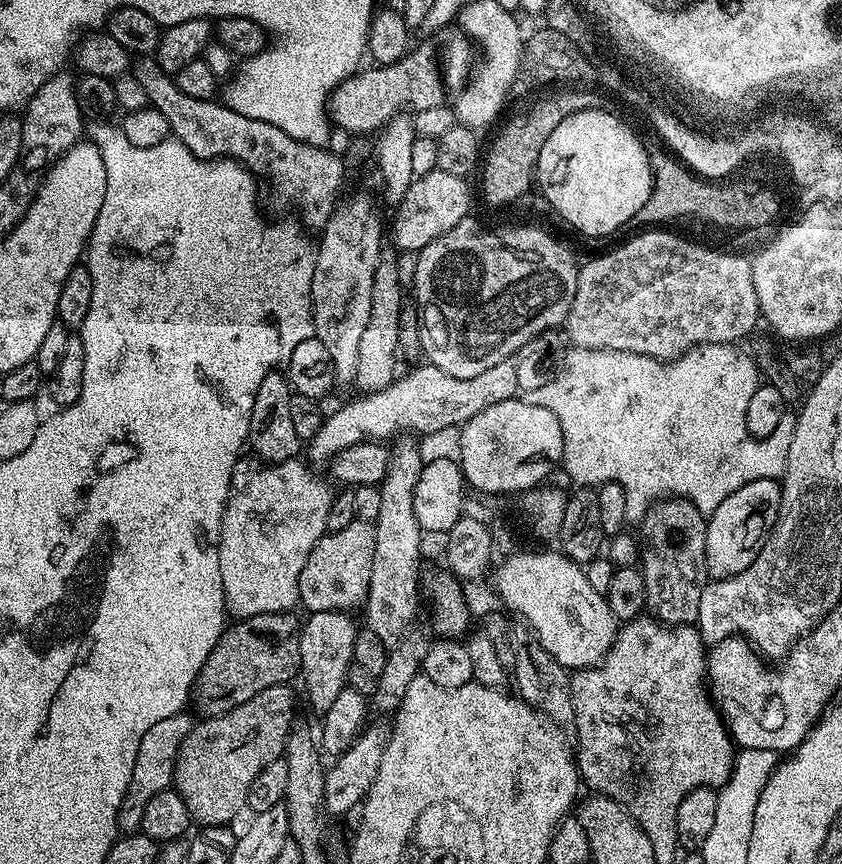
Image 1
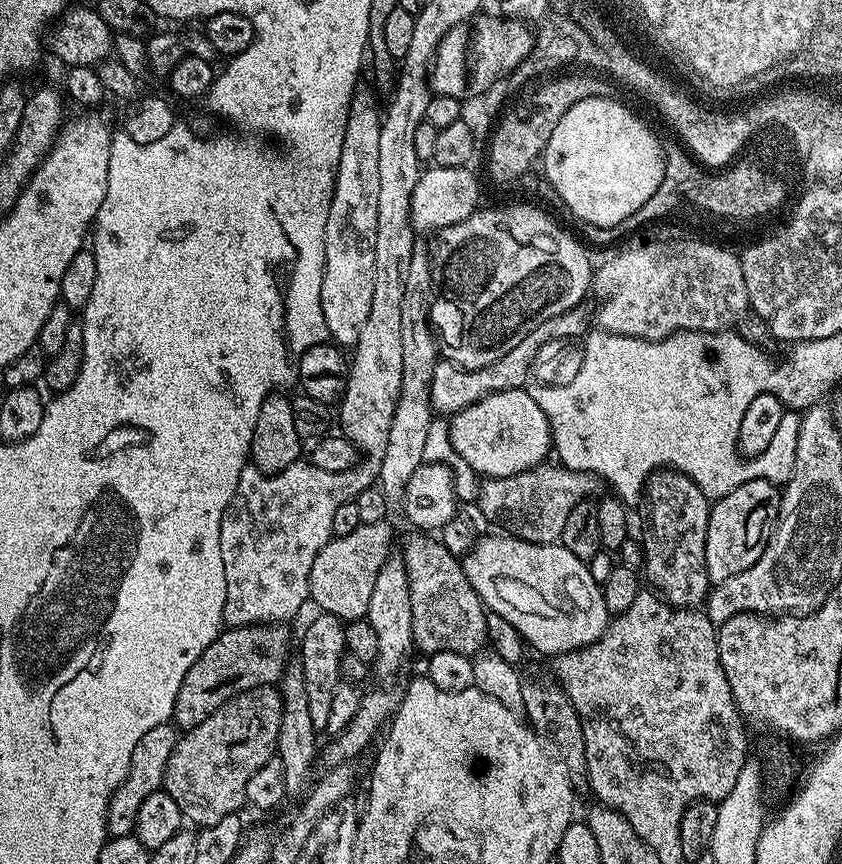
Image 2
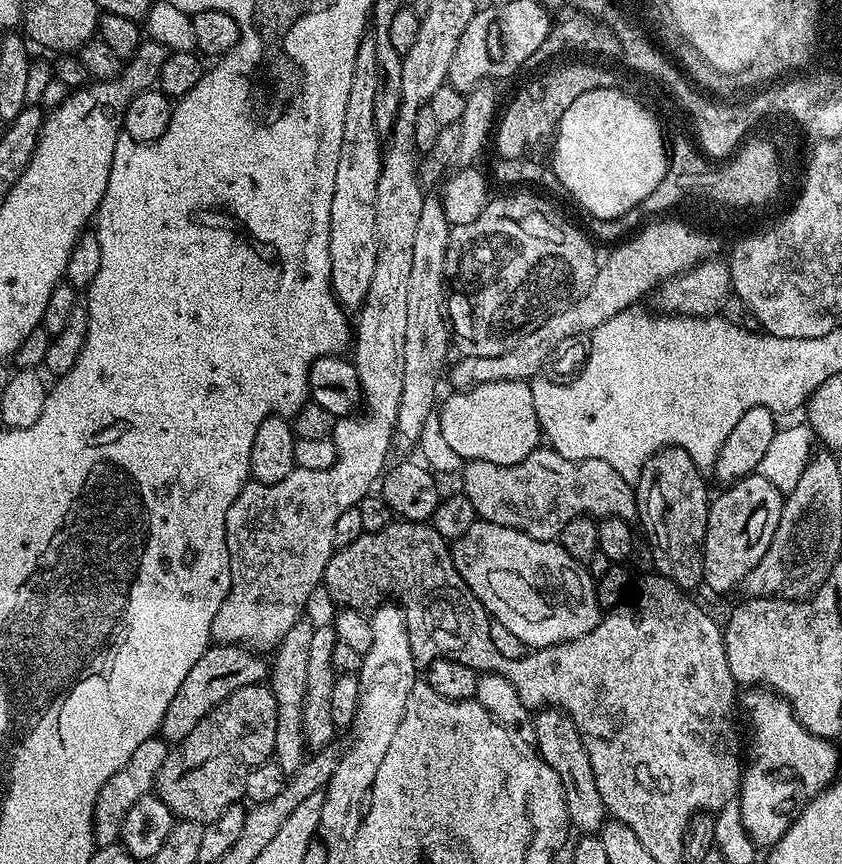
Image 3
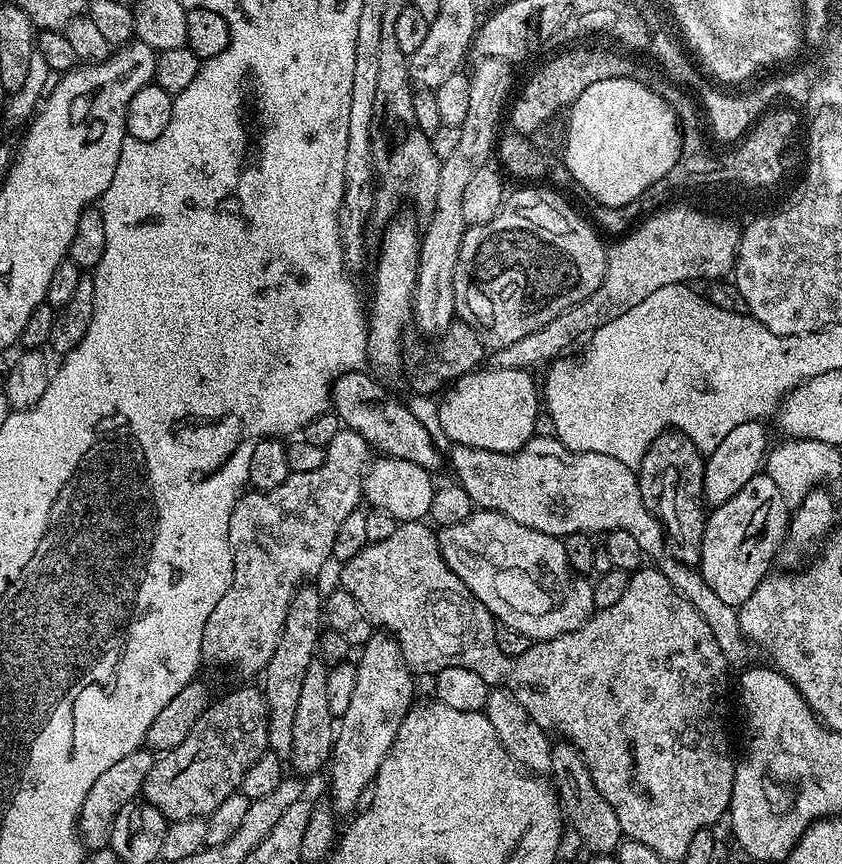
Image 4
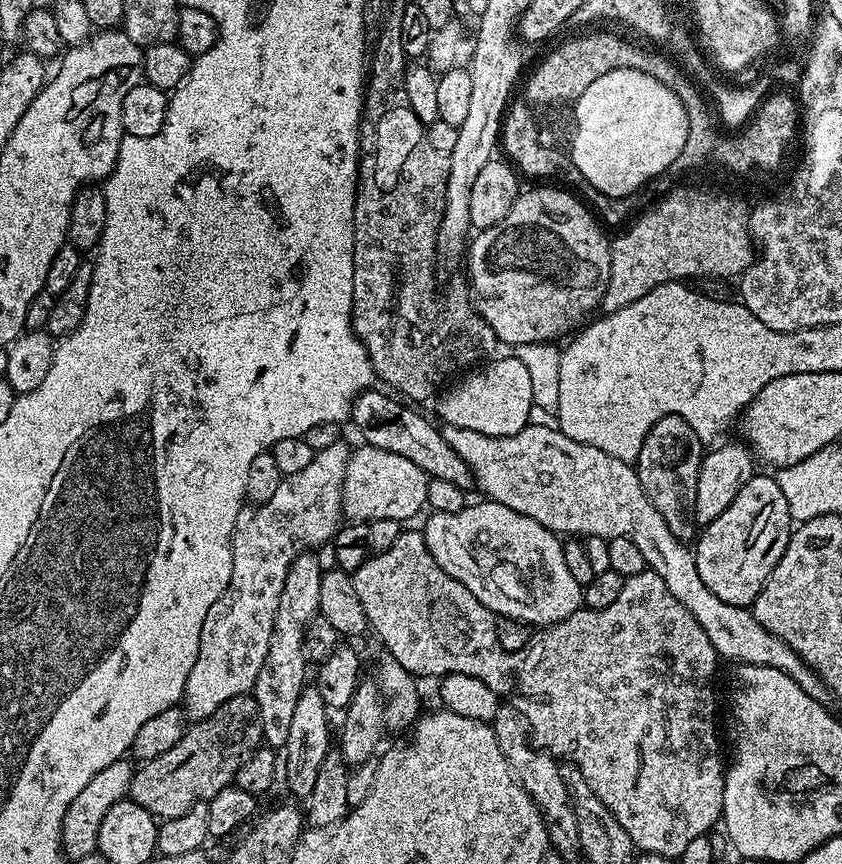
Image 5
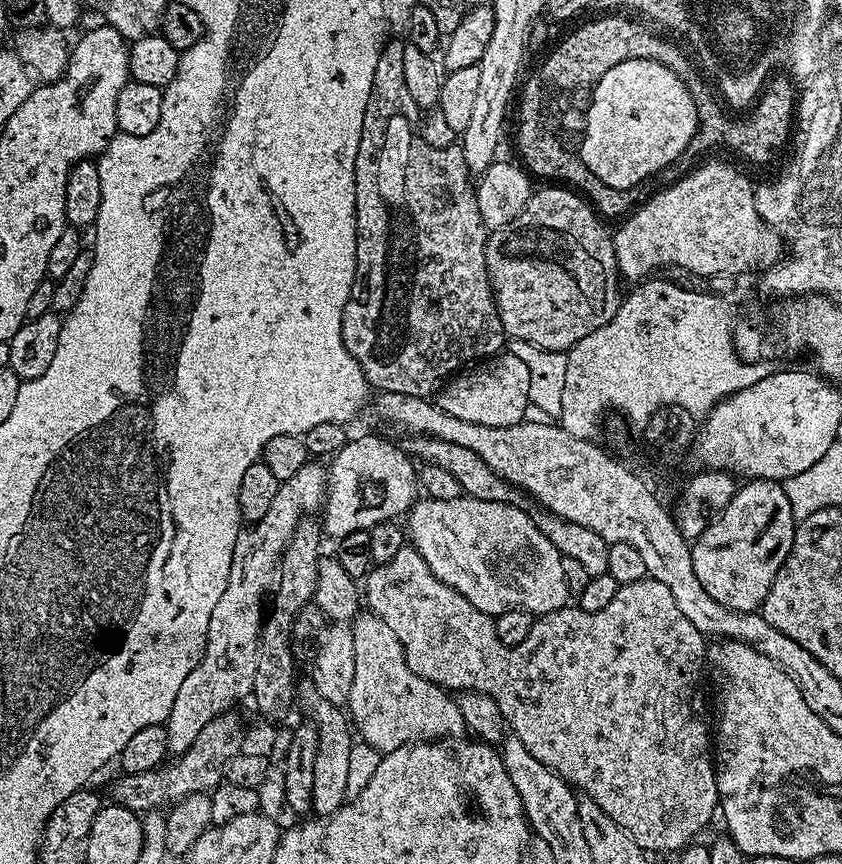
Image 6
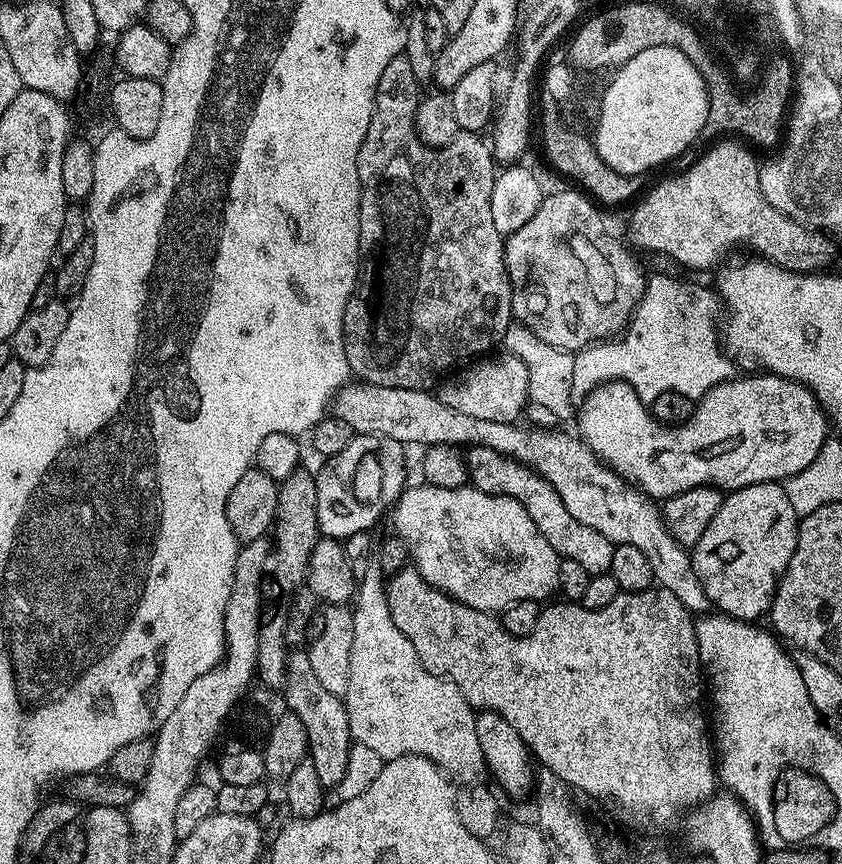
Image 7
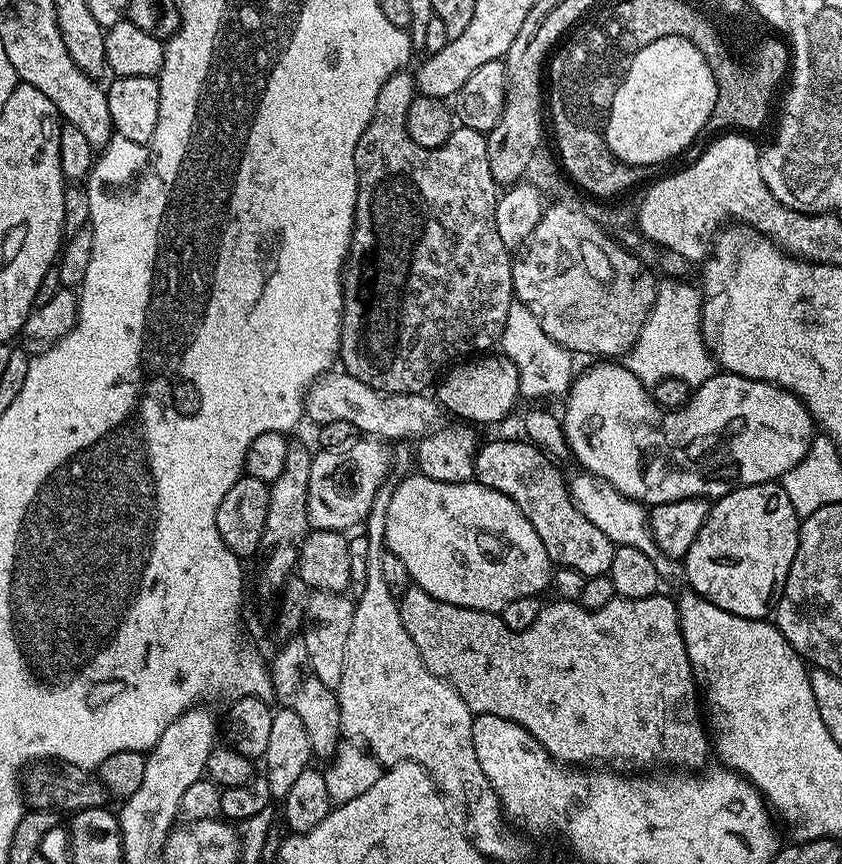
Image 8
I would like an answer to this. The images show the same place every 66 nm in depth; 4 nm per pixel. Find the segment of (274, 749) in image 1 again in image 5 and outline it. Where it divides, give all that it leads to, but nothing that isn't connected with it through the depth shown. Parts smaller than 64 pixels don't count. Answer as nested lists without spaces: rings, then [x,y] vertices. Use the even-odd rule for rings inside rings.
[[[235,696],[210,715],[195,721],[171,750],[153,760],[143,761],[133,771],[127,799],[134,801],[157,821],[178,817],[194,805],[212,800],[219,790],[229,787],[243,762],[261,745],[261,722],[255,697]]]

